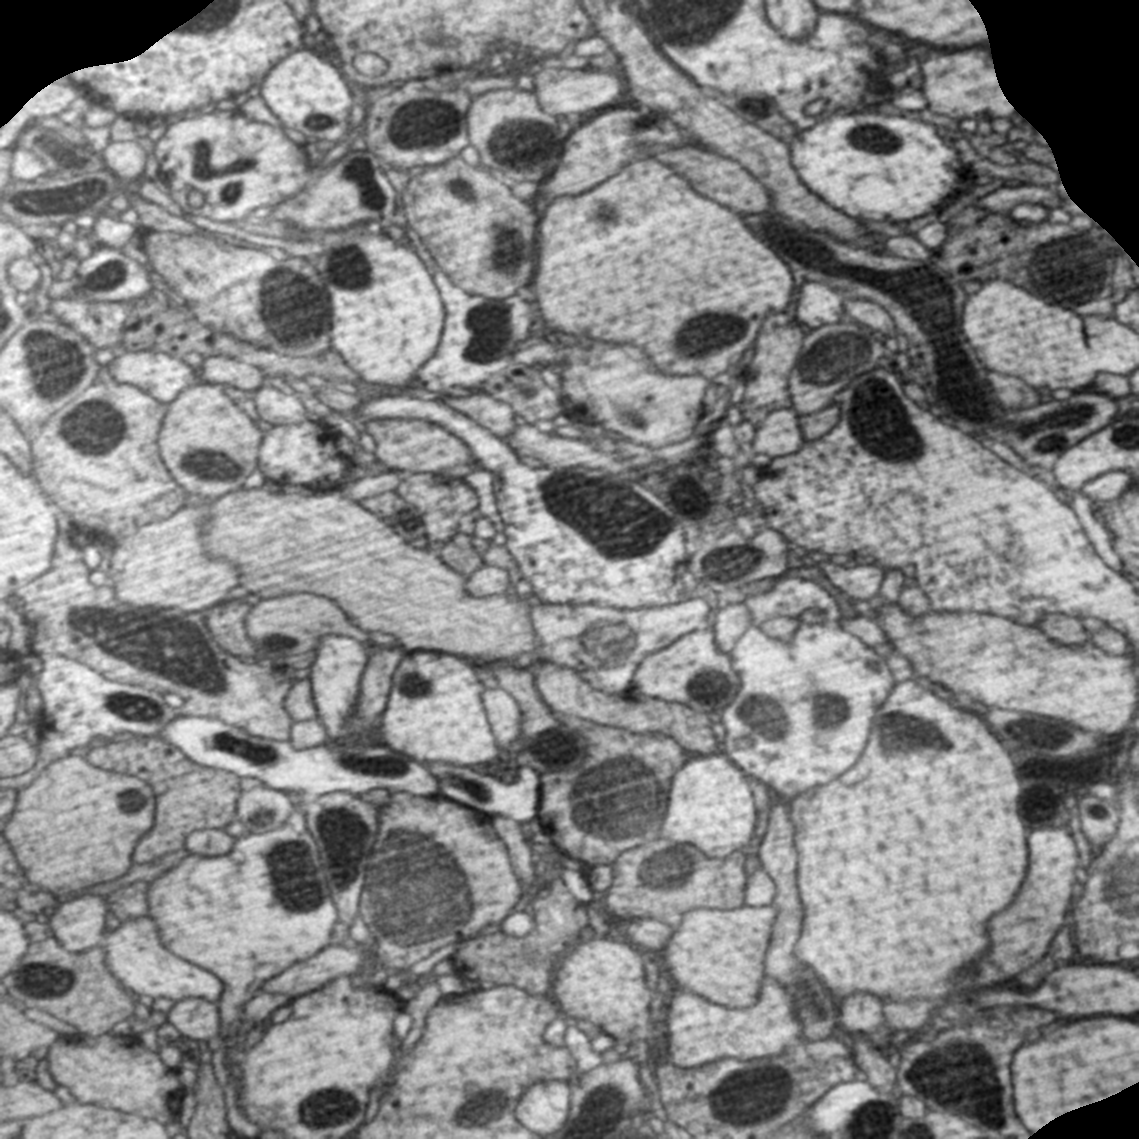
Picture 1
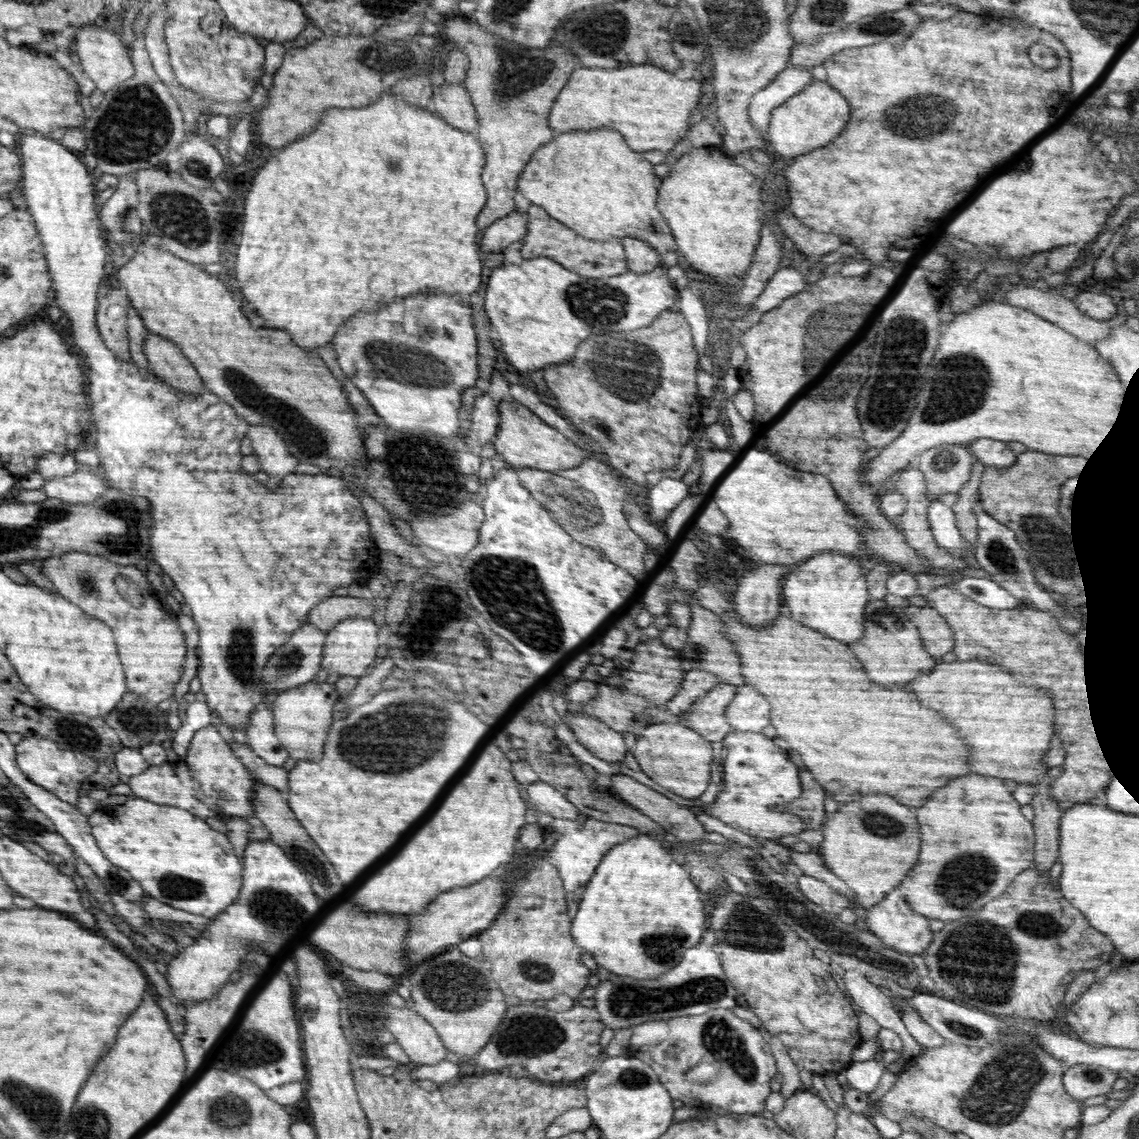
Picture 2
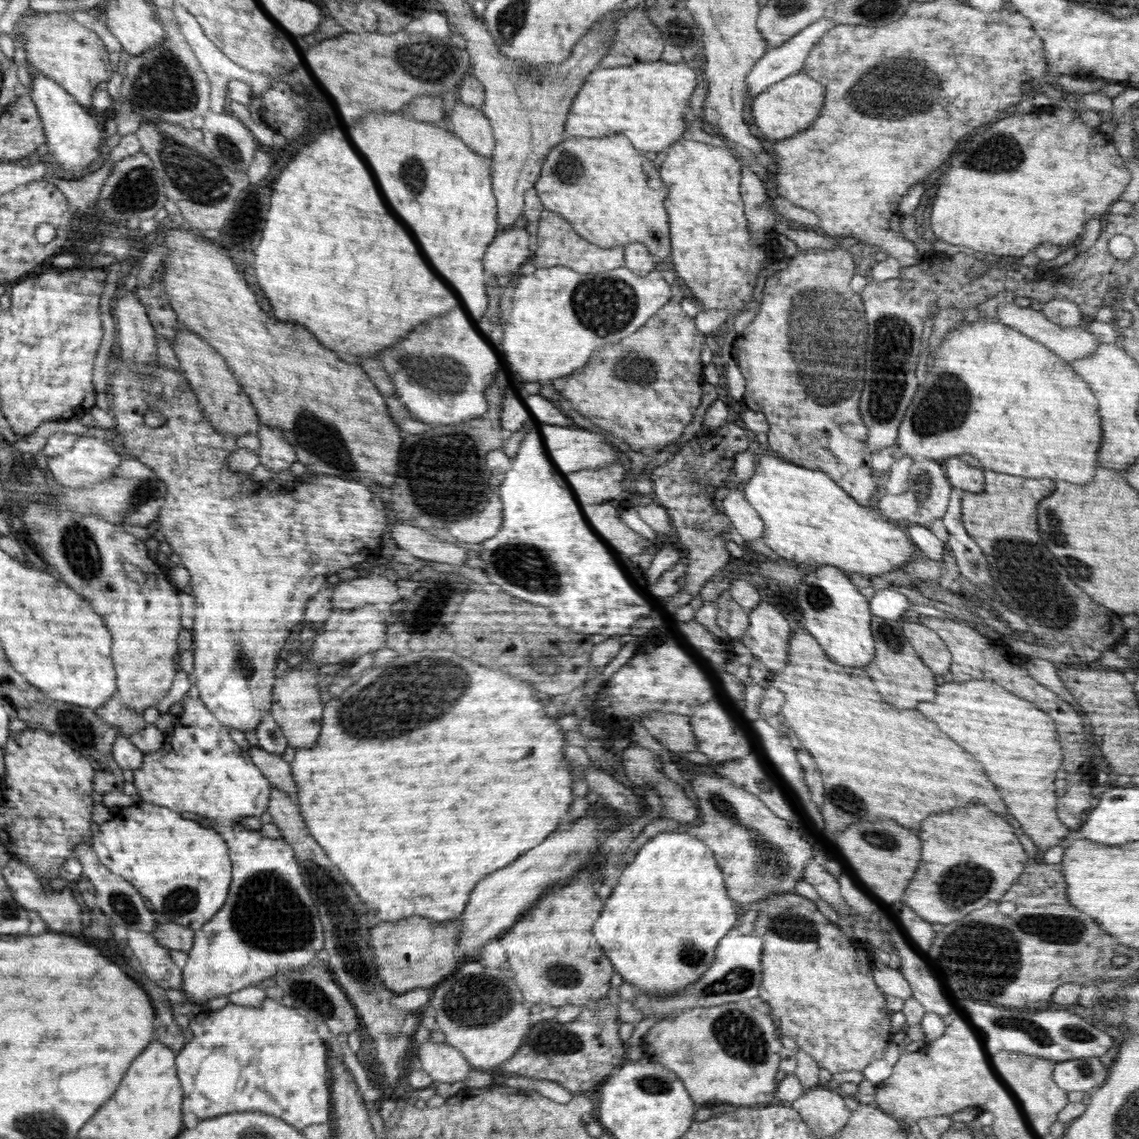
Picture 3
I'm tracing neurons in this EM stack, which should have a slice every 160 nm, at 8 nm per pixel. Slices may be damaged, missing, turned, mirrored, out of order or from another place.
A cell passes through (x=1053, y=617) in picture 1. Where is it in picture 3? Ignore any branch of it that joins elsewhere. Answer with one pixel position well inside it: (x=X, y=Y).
(x=229, y=409)

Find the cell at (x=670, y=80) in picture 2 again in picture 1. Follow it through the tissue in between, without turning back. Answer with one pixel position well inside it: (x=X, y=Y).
(x=700, y=1031)

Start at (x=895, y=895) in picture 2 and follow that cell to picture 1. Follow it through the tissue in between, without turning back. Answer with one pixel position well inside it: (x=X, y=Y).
(x=162, y=377)

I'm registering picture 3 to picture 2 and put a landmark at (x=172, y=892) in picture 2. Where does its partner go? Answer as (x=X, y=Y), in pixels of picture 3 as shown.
(x=169, y=906)

